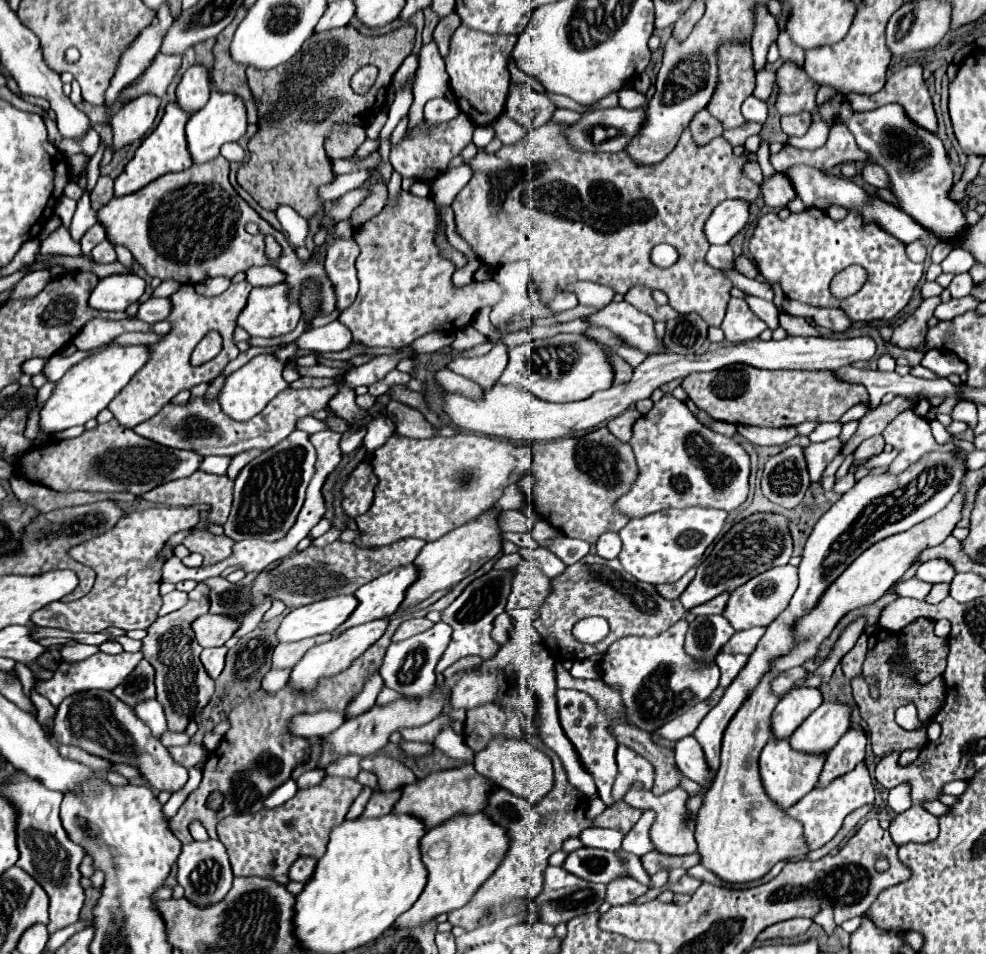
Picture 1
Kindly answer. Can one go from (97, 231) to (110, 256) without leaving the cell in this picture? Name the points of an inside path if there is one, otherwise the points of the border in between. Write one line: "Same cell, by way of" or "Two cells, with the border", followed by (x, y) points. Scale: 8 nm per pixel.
Two cells, with the border (91, 257), (92, 250), (98, 244), (100, 244), (100, 242), (103, 242), (106, 239)

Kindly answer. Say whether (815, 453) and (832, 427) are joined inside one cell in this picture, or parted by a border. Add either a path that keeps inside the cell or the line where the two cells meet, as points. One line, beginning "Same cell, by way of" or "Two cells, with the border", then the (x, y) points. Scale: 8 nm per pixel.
Two cells, with the border (812, 443), (823, 442), (835, 438), (836, 436), (839, 436)

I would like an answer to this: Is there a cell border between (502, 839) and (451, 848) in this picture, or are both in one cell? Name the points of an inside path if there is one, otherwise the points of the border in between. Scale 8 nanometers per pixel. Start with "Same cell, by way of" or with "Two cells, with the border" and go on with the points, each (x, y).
Same cell, by way of (476, 845)

